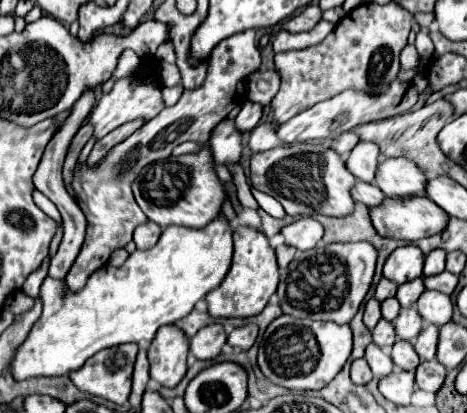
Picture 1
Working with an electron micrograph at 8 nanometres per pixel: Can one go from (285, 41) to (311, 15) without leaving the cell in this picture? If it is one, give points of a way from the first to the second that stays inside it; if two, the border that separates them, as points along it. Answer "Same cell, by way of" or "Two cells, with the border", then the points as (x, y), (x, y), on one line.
Two cells, with the border (284, 29), (292, 33), (309, 31), (312, 30), (322, 20)

